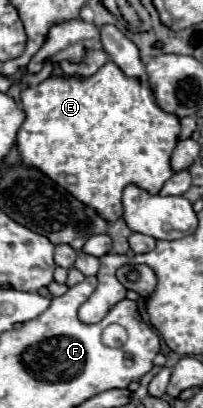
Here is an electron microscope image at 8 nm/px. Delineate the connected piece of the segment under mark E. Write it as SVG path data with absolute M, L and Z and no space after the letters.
M107 61L91 77L49 77L35 87L25 87L21 91L21 105L25 123L17 131L17 149L23 161L43 169L57 185L85 205L91 205L109 223L123 215L121 193L129 183L157 195L173 175L171 153L179 141L179 119L163 113L155 105L151 89L139 79L127 77L113 61Z

